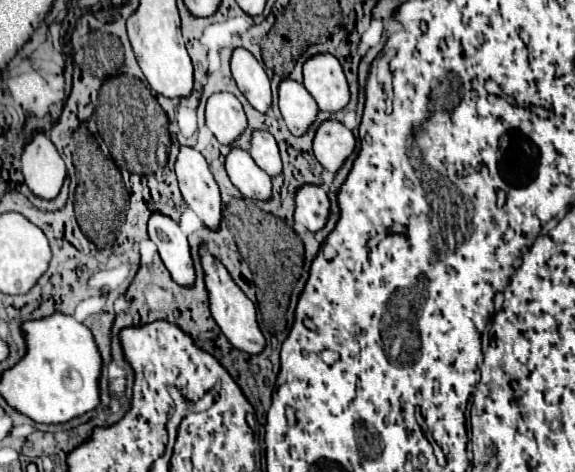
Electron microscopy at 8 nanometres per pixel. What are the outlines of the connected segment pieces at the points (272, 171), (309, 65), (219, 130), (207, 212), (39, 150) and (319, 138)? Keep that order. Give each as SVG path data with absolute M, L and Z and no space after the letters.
M252 131L252 139L250 139L250 155L254 159L254 163L266 171L270 177L280 175L282 171L282 161L280 161L280 153L278 153L278 145L276 139L268 133L268 131Z
M316 53L302 65L304 87L316 99L322 111L340 111L350 101L346 77L340 61L330 53Z
M232 93L210 95L206 101L206 127L220 143L230 145L246 129L242 103Z
M180 147L176 159L176 177L182 197L200 217L200 221L212 229L218 229L222 217L220 191L202 153L194 147Z
M34 131L20 161L30 191L44 199L54 199L64 183L66 165L44 131Z
M328 119L320 123L312 147L320 165L326 167L330 173L336 173L342 161L354 151L354 135L340 121Z

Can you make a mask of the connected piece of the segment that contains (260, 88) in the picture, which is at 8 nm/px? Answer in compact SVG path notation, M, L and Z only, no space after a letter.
M238 47L232 51L230 69L232 69L232 77L238 85L238 89L244 93L248 103L254 109L266 113L272 103L270 79L266 75L264 67L256 61L256 57L248 49Z

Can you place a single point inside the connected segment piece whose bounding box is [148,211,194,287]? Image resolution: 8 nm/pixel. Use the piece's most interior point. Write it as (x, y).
(163, 230)

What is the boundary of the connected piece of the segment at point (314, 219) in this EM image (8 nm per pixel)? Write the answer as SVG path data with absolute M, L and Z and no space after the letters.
M304 183L304 187L296 191L294 219L308 231L318 231L324 227L328 219L328 197L320 185Z

